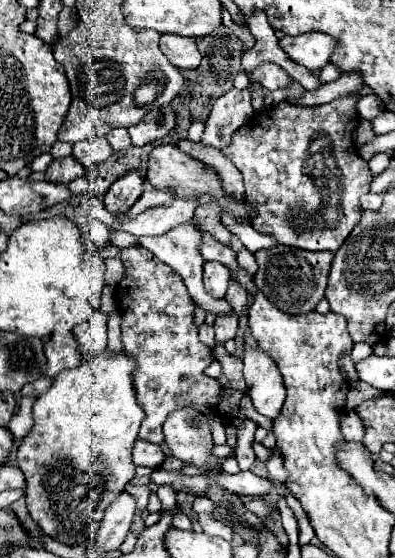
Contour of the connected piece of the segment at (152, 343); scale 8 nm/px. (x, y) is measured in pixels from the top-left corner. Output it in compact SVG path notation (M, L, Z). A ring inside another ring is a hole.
M125 248L121 252L121 260L127 268L123 280L117 284L117 304L123 314L121 342L125 352L137 358L133 382L137 400L145 408L139 438L161 446L167 414L185 406L193 406L215 422L227 426L229 418L221 416L217 410L223 386L217 378L209 378L205 374L213 356L211 348L197 336L193 312L189 312L193 302L181 276L171 266L159 262L159 258L155 258L147 248Z

